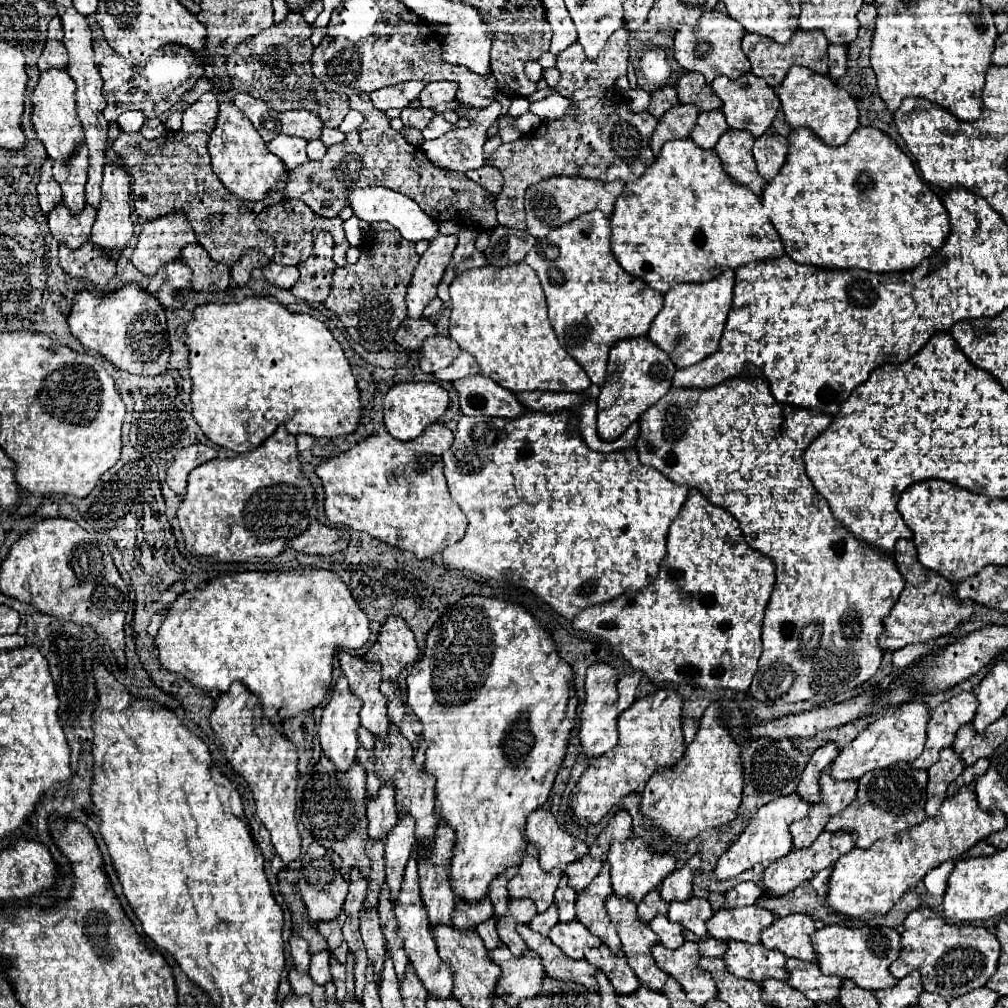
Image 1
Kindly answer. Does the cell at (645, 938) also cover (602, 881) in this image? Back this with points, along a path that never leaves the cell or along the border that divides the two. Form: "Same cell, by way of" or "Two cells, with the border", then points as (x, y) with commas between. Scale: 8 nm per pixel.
Two cells, with the border (613, 892), (607, 897), (605, 907), (611, 918), (611, 923), (616, 927), (619, 934), (621, 950)

